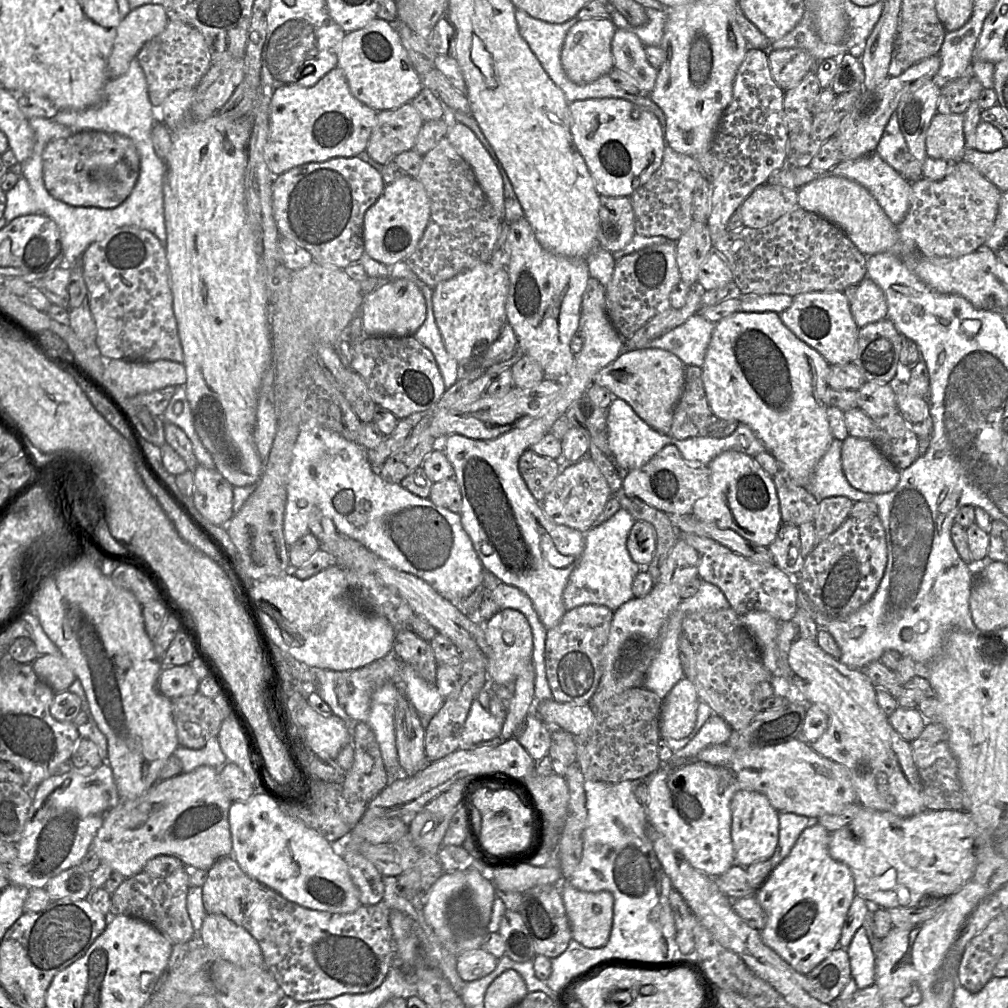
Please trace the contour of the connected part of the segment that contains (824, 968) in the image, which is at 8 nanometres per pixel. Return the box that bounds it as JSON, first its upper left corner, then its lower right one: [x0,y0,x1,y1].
[806,946,851,1003]

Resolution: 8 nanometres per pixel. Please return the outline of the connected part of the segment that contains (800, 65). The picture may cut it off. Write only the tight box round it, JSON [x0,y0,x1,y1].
[768,48,819,92]

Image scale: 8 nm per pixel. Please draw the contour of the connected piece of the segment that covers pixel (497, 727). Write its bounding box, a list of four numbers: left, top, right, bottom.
[459,698,504,749]

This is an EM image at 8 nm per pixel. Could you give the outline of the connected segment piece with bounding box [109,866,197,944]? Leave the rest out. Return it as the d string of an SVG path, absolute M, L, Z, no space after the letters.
M182 866L165 877L140 872L126 878L111 894L109 915L122 914L148 922L166 936L172 944L189 942L197 933L187 909L187 895L191 888L189 875L190 869Z

